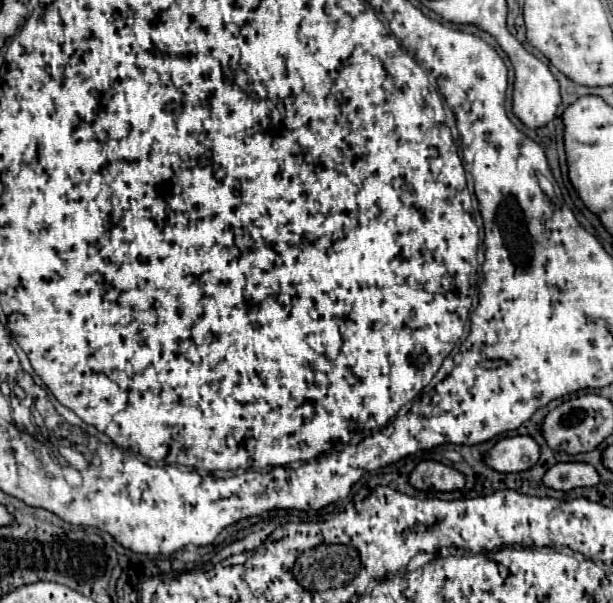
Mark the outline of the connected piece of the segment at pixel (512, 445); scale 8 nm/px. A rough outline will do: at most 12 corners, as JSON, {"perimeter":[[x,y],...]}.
{"perimeter":[[531,436],[501,438],[485,456],[497,472],[523,472],[537,464]]}

